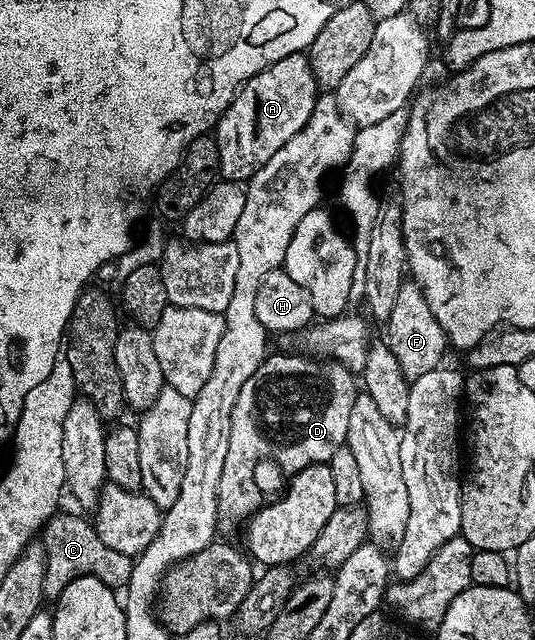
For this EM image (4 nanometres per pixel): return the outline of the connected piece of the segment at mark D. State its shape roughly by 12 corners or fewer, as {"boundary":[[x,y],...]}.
{"boundary":[[267,354],[232,408],[218,527],[293,473],[346,446],[356,375]]}

